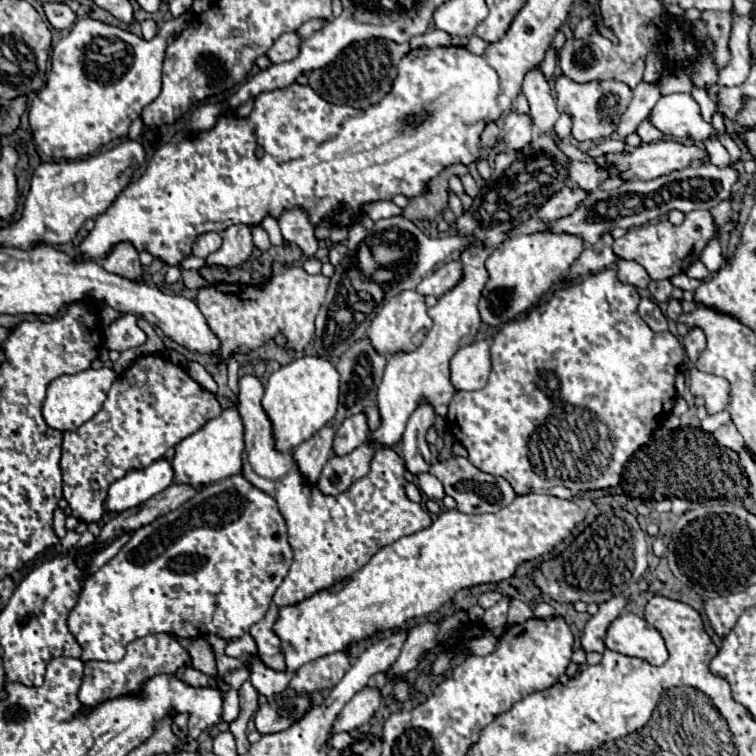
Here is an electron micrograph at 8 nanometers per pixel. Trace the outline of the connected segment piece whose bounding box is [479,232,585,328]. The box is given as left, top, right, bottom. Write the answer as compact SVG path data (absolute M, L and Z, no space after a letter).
M539 232L529 236L513 236L501 242L487 258L485 266L489 280L479 300L479 314L487 326L501 326L513 320L517 314L533 308L543 294L573 266L583 252L583 240L571 234Z

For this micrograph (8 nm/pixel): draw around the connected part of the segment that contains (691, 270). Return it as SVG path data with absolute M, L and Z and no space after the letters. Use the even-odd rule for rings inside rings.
M701 260L693 262L693 266L689 266L685 274L687 274L689 278L709 278L709 270L705 268L705 264L703 264Z

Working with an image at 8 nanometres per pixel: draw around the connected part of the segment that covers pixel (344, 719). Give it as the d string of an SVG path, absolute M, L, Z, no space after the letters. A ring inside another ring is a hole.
M363 688L361 692L357 692L347 704L345 708L339 712L339 716L333 722L331 734L339 734L339 732L351 732L355 728L365 726L371 716L379 710L381 704L381 694L379 690L371 690L371 688Z

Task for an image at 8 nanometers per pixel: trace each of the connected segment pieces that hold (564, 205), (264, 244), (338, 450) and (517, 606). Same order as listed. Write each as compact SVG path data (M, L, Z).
M565 186L563 190L559 190L557 194L553 194L553 198L549 198L539 212L541 218L547 218L547 220L557 220L557 218L563 218L567 214L571 214L579 202L583 202L587 196L587 192L583 192L581 188L573 186Z
M261 226L253 228L253 244L255 244L255 248L261 250L261 252L265 252L265 250L271 248L271 242L269 242L269 238L267 238L267 232L265 232Z
M355 414L351 418L345 418L337 428L337 434L333 440L333 454L345 456L353 452L357 446L361 446L367 440L367 434L369 434L369 428L367 428L365 414Z
M511 600L511 606L509 606L509 626L513 624L521 624L521 622L527 622L529 618L533 618L533 608L527 606L525 602L521 600Z

